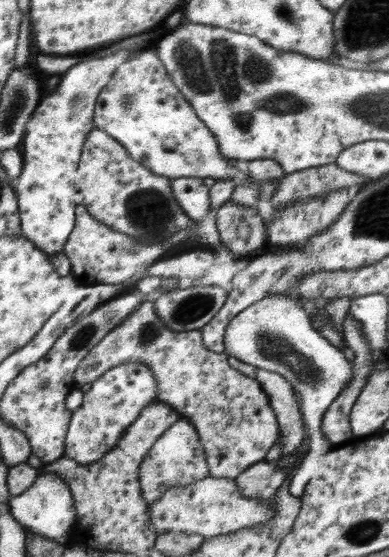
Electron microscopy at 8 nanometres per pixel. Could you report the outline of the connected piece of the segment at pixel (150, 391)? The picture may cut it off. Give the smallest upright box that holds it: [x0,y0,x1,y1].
[64,361,158,464]

